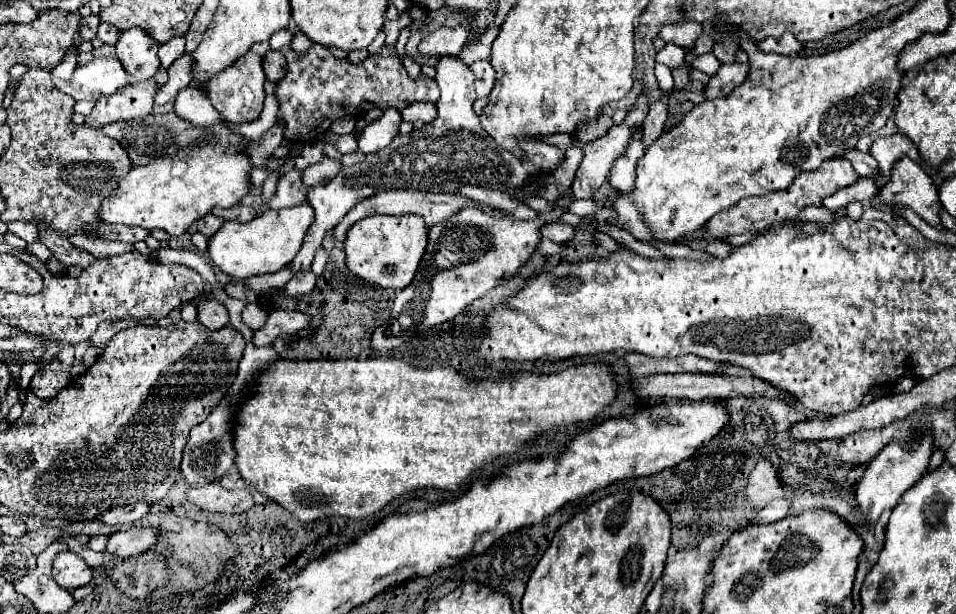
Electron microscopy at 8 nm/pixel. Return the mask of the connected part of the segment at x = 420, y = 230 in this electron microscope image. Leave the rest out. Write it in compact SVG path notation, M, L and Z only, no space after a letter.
M371 215L369 219L357 221L345 237L347 267L353 275L379 287L405 289L427 251L427 225L417 215Z

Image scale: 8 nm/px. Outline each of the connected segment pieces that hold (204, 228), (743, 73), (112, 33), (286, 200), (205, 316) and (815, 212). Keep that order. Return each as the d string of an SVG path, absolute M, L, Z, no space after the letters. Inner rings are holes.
M209 213L209 215L205 215L205 219L197 221L197 231L203 233L205 237L213 237L219 231L221 225L223 225L223 219L215 217L213 213Z
M723 63L715 77L709 79L709 85L705 89L707 99L715 99L721 95L729 95L737 85L741 85L749 75L749 63Z
M101 23L99 25L99 33L97 33L97 37L103 41L103 43L115 43L117 41L117 37L119 37L119 29L117 27L113 27L111 23Z
M281 177L277 183L277 193L269 201L271 209L283 209L283 207L293 207L307 201L307 189L303 187L299 177Z
M203 299L197 303L199 309L199 323L211 329L225 327L229 323L229 313L225 305L221 305L217 299Z
M807 207L807 211L801 213L801 217L797 217L799 221L811 221L811 223L833 223L833 213L829 209L823 207Z

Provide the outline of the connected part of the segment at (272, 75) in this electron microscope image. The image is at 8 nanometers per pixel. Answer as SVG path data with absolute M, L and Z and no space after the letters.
M267 51L267 55L263 57L263 69L265 69L265 75L269 81L277 83L285 71L287 71L287 59L283 57L281 51Z

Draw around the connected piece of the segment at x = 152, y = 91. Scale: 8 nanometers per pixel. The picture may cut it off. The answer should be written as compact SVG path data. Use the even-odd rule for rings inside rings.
M147 79L141 83L125 85L121 91L113 95L101 97L93 111L85 117L85 123L93 127L103 127L115 121L127 121L135 117L145 117L151 113L153 99L161 87L155 79Z

